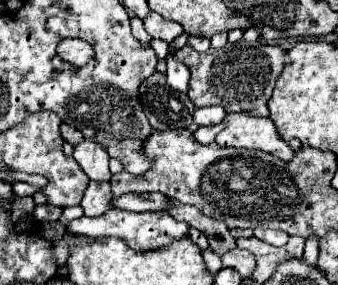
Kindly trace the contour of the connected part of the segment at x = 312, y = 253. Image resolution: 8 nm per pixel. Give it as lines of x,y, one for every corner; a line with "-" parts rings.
309,236
309,240
305,242
305,260
307,260
307,264
317,264
317,256
319,256
319,248
317,248
319,244
317,244
317,240
313,238
313,236

